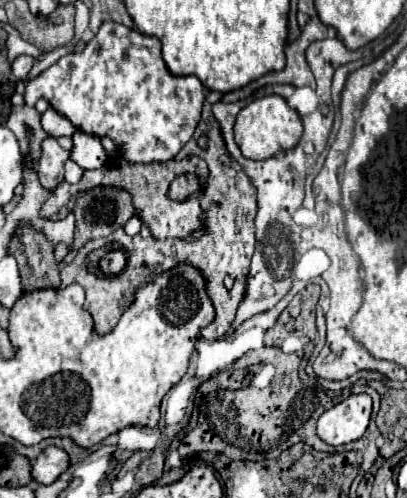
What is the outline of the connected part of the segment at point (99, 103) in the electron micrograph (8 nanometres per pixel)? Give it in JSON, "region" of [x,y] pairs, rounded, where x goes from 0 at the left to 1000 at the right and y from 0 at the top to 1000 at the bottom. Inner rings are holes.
{"region":[[[256,44],[241,68],[211,88],[201,104],[172,104],[103,149],[64,165],[64,213],[84,213],[93,197],[113,197],[123,213],[162,233],[197,265],[226,273],[270,273],[295,293],[295,317],[314,325],[408,325],[423,321],[442,297],[472,277],[491,241],[501,209],[501,173],[482,153],[423,153],[393,108],[393,80],[354,72],[329,56],[290,44]]]}

